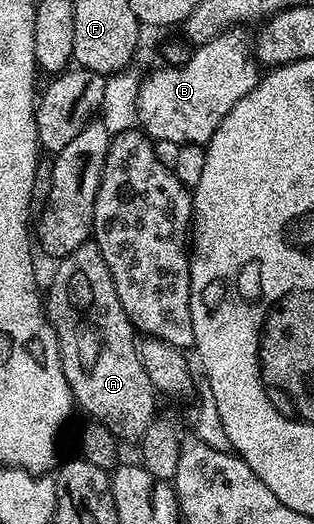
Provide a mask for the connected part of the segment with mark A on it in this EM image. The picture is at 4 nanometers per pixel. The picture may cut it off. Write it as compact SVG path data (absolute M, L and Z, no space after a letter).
M93 241L85 242L81 249L73 249L59 260L57 275L53 283L45 291L47 320L53 325L59 342L59 356L65 377L69 381L72 400L88 411L90 418L96 423L105 425L120 441L142 439L145 429L156 418L155 386L149 381L145 369L141 369L141 357L137 357L137 331L131 326L131 318L121 309L121 297L117 297L117 289L113 285L113 277L109 273L109 265L105 265L105 257L101 257L101 249Z

